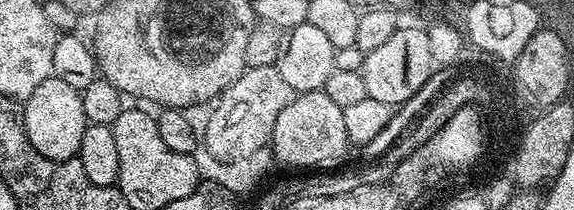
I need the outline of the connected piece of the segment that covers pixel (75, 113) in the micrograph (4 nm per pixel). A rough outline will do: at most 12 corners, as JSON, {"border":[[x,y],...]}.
{"border":[[55,77],[24,99],[27,140],[56,162],[77,157],[80,90]]}

